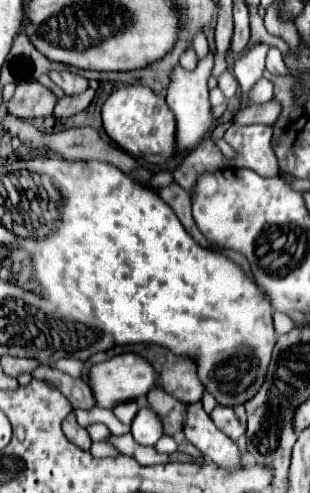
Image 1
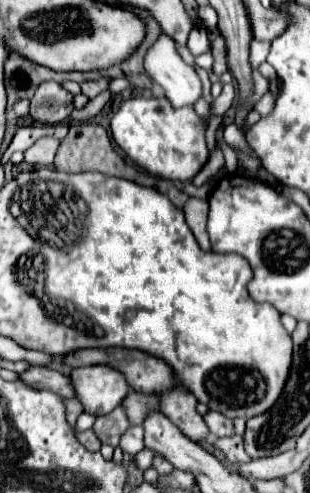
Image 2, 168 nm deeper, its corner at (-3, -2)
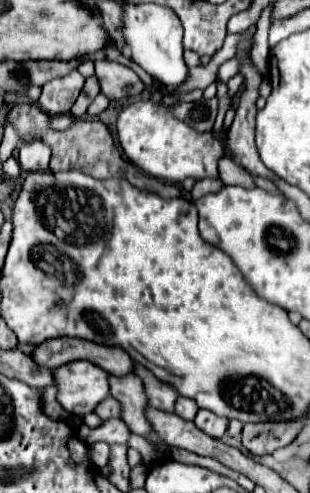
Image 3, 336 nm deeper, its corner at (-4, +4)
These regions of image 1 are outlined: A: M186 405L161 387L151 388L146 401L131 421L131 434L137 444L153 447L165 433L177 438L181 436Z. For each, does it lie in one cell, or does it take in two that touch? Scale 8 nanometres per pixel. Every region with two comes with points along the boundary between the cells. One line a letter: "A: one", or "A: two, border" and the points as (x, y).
A: two, border (143, 404), (156, 415), (163, 424), (165, 432)

